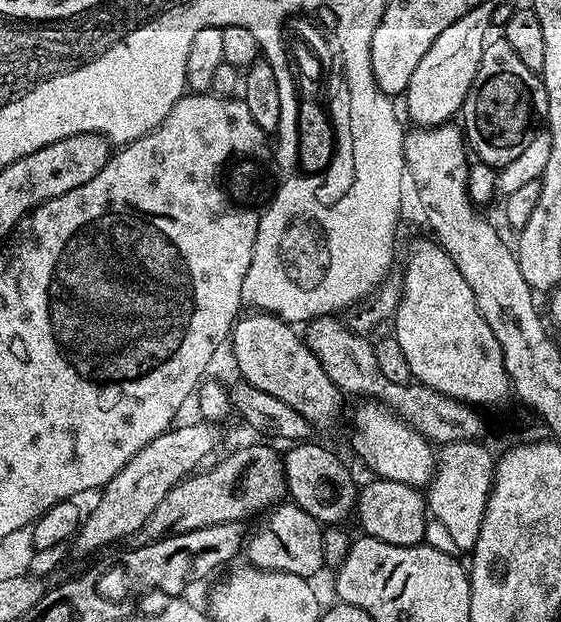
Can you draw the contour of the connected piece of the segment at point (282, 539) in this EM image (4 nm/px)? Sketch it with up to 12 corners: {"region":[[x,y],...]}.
{"region":[[278,504],[249,531],[259,570],[307,580],[324,570],[323,523]]}

